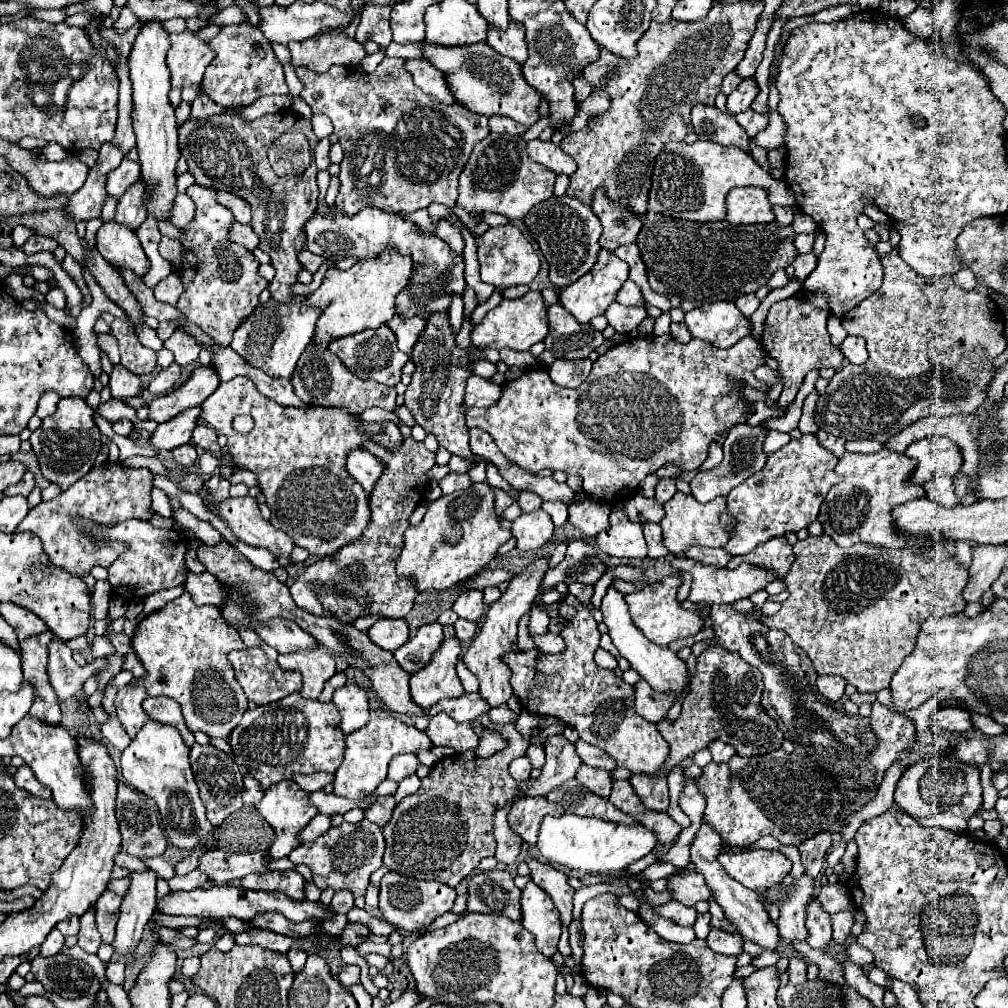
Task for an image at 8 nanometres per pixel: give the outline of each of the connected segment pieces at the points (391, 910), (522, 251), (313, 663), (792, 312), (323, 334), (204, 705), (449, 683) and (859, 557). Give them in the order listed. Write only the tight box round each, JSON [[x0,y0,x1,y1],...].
[[380,872,456,934],[476,224,540,290],[278,646,336,700],[762,288,844,408],[300,250,412,350],[128,592,248,738],[410,638,464,710],[746,534,968,692]]

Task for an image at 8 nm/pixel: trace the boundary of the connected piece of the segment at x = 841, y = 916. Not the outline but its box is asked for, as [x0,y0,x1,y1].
[830,908,854,944]

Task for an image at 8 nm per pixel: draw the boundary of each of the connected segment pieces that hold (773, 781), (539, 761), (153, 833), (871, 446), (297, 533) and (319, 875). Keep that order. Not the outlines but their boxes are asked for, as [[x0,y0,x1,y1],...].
[[694,750,842,846],[526,744,544,768],[116,782,166,860],[846,440,884,452],[200,376,370,558],[288,818,384,898]]

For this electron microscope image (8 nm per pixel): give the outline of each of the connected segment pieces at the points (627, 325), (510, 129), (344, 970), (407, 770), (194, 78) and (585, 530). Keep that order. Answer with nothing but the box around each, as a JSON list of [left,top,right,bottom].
[[604,302,646,334],[490,116,526,136],[338,964,360,988],[388,754,420,782],[166,30,214,88],[570,498,610,536]]

